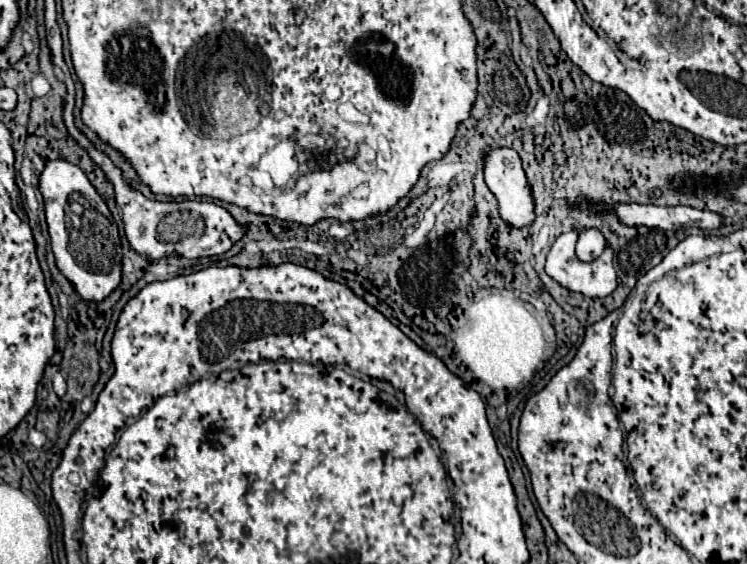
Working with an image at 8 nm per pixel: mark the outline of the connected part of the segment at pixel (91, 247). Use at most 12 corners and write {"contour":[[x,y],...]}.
{"contour":[[79,166],[39,176],[57,268],[83,300],[121,284],[117,224]]}

